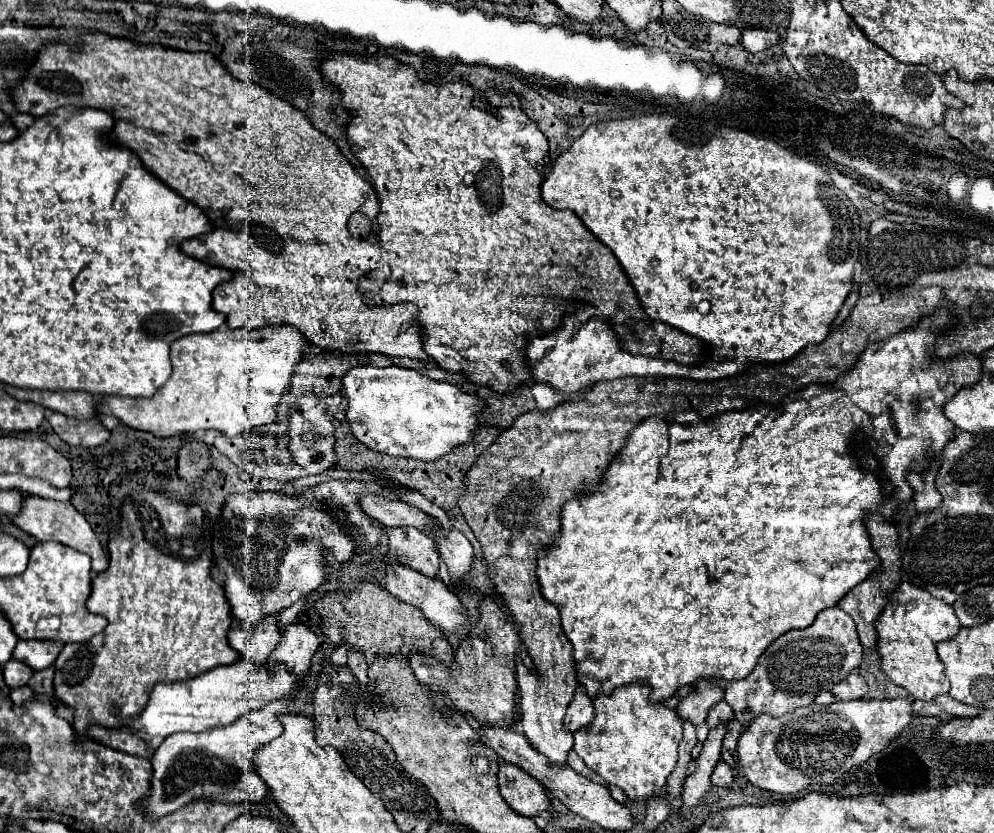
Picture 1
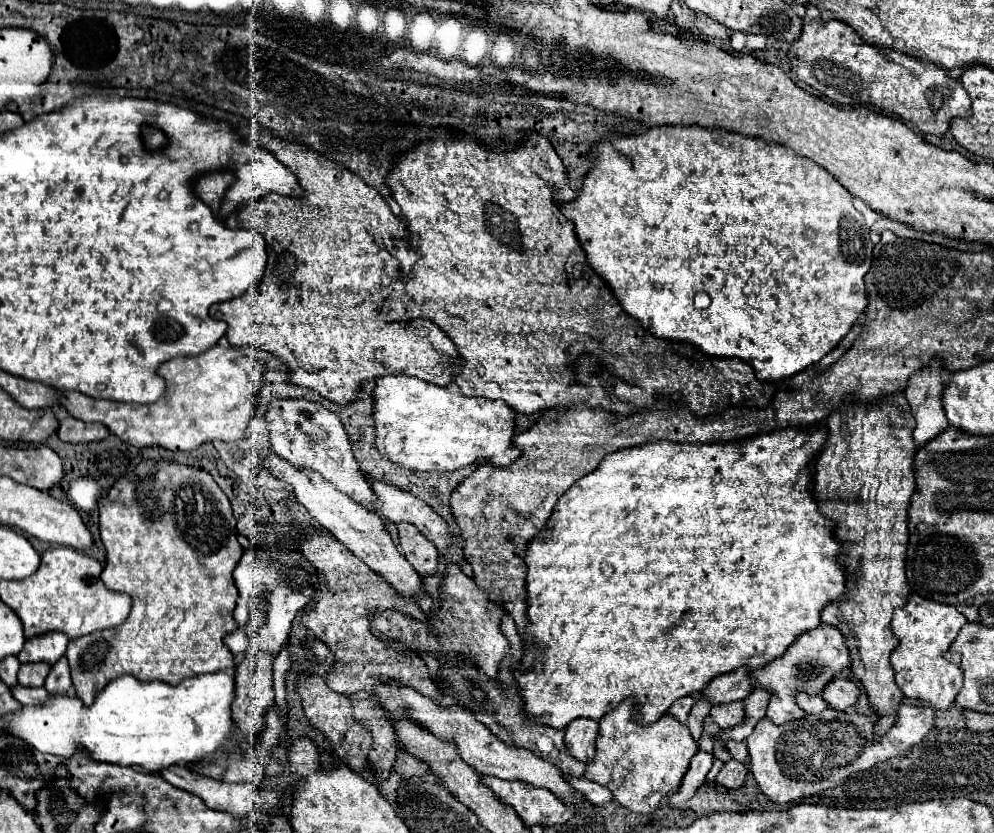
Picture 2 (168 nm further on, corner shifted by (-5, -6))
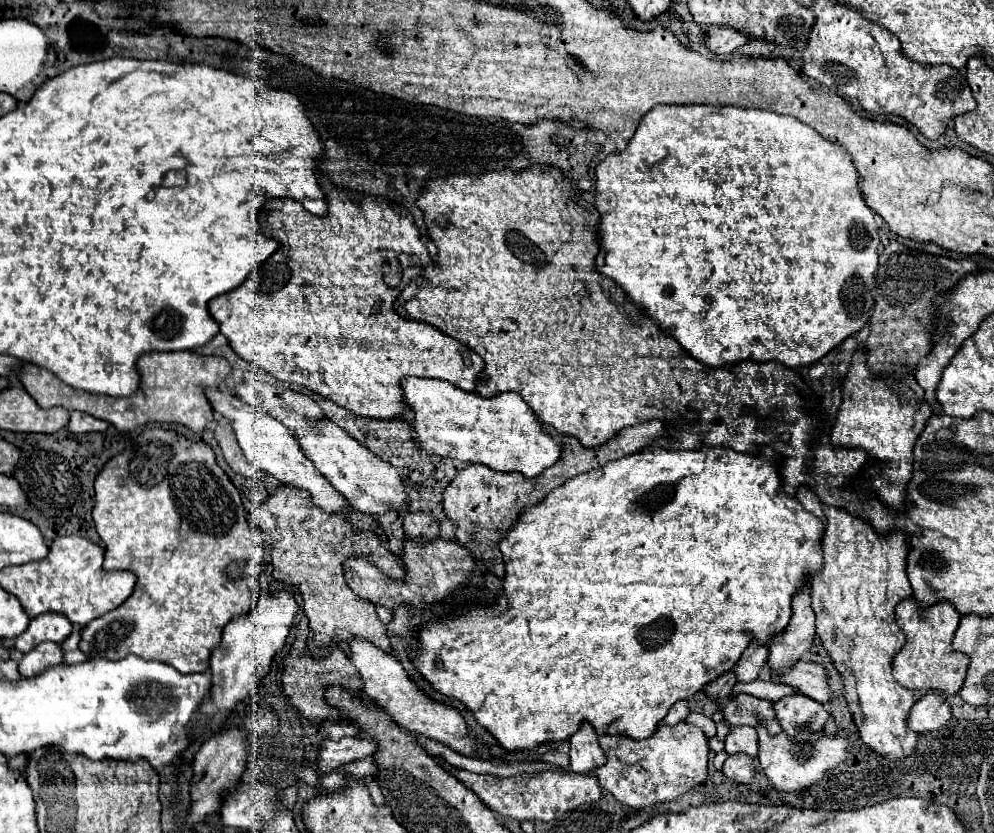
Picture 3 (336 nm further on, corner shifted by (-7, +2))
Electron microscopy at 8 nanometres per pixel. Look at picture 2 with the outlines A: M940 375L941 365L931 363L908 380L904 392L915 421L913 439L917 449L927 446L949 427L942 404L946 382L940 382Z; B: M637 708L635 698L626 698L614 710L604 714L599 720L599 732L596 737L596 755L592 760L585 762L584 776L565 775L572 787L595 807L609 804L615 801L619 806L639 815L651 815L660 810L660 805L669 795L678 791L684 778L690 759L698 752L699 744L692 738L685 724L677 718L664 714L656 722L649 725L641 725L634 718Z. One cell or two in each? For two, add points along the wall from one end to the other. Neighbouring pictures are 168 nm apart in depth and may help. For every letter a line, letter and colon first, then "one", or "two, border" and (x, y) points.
A: one
B: two, border (583, 777), (603, 785), (612, 794), (613, 800)

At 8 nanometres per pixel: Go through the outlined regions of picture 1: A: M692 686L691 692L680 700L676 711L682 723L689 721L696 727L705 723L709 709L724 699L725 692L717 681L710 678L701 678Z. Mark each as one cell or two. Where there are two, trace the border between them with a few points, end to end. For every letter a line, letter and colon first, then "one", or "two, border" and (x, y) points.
A: one

